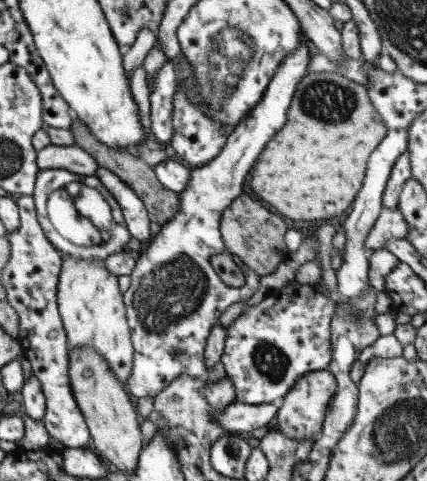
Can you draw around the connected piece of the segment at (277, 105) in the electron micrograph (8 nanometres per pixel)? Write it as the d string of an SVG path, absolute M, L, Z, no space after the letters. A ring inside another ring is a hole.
M300 28L298 35L297 48L293 52L285 54L285 58L281 58L279 66L273 72L273 78L269 80L269 85L265 86L265 90L261 94L261 98L255 102L255 107L247 110L247 114L231 127L219 154L201 167L190 167L187 185L183 187L181 193L177 193L179 194L177 214L161 225L161 230L153 236L153 241L147 245L145 251L135 254L134 267L129 275L130 285L122 294L125 319L133 348L131 374L123 385L133 400L141 397L152 398L182 374L205 380L208 371L204 365L203 353L206 337L211 333L211 326L219 321L219 315L228 306L235 302L244 302L258 290L259 276L249 270L236 256L232 256L231 260L243 272L244 285L242 288L226 287L211 268L209 258L226 250L219 232L221 213L233 199L242 193L243 181L245 181L247 173L251 171L259 151L273 137L273 133L283 125L285 111L293 97L293 91L297 88L301 78L307 74L307 65L309 65L309 57L313 49L311 46L307 47L308 39L300 31Z

